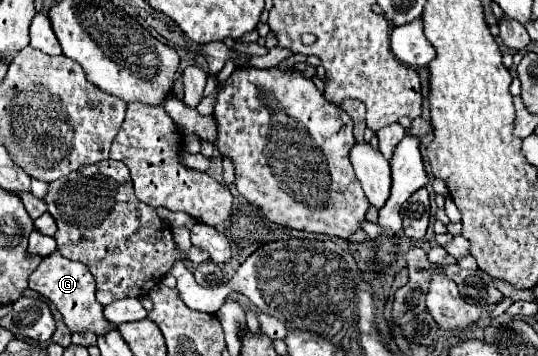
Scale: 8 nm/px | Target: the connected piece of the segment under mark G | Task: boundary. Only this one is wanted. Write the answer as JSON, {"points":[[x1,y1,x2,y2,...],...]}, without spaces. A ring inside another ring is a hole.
{"points":[[55,252,49,258,43,258,37,270,29,276,29,288,55,304,55,308,63,314,63,322,71,334,93,332,97,336,103,336,109,330,117,330,117,326,103,316,103,306,95,298,95,278,81,262,61,258,61,254]]}

